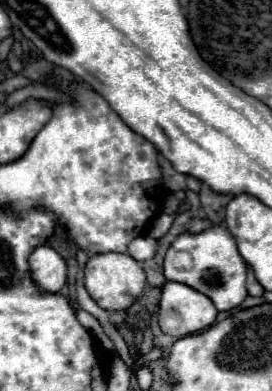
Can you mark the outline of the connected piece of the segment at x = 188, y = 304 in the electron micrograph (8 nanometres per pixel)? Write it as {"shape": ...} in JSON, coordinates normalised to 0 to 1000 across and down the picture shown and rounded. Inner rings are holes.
{"shape":[[[614,721],[599,731],[585,767],[585,834],[607,854],[673,864],[768,839],[776,829],[790,829],[790,813],[798,813],[798,788],[768,762],[754,762],[754,752],[724,752],[724,742],[695,742],[695,731],[665,731],[658,721]]]}

